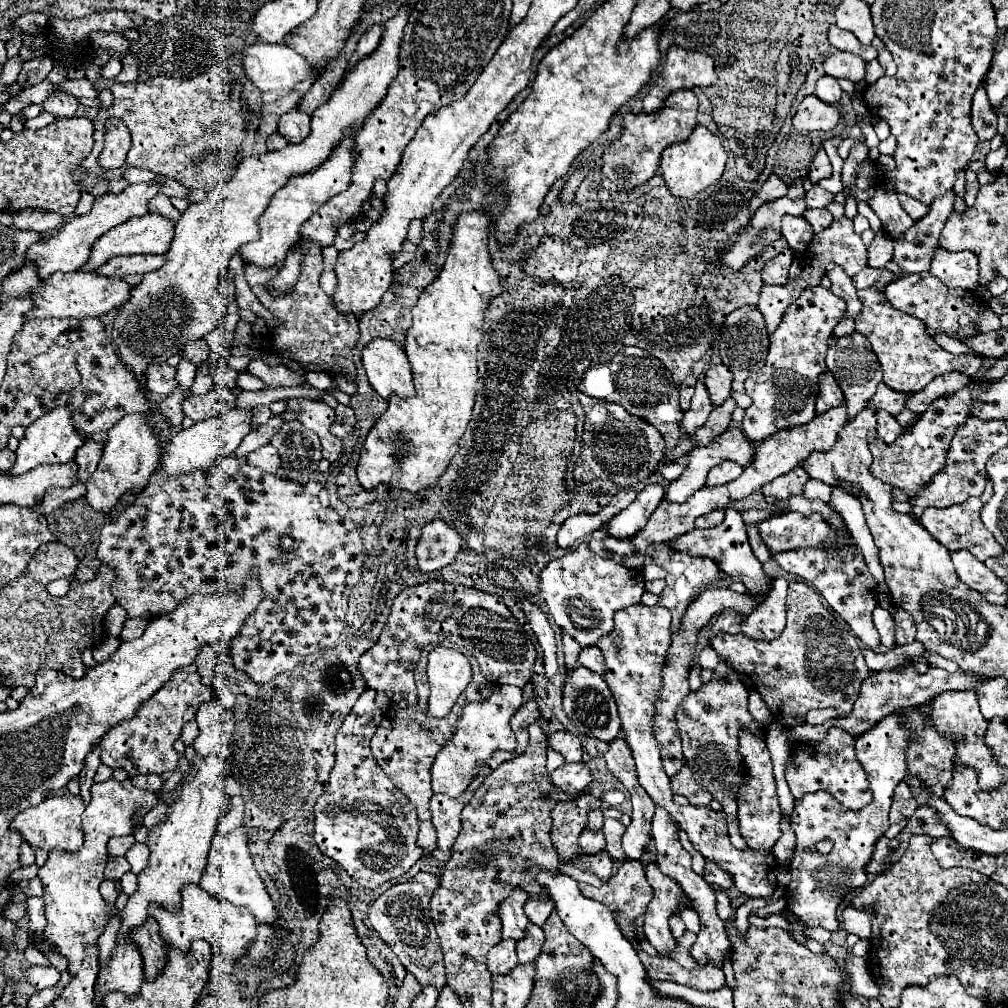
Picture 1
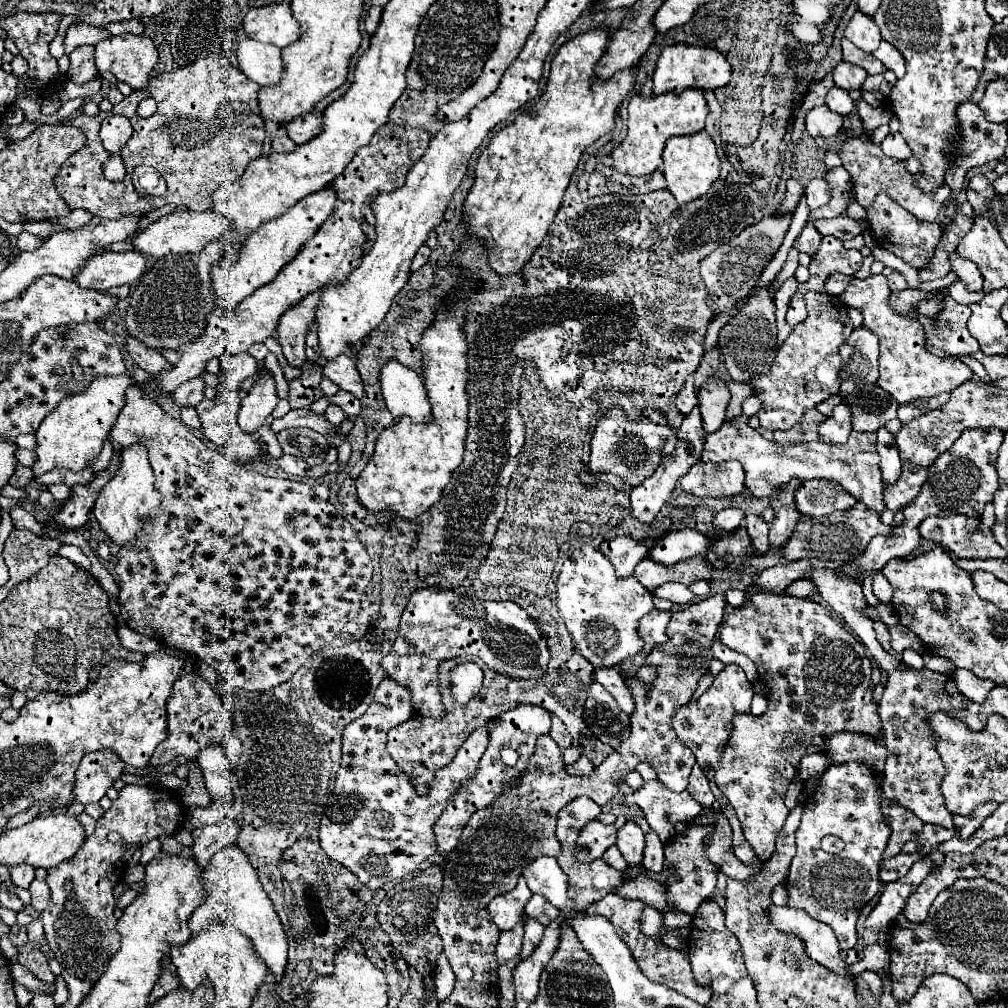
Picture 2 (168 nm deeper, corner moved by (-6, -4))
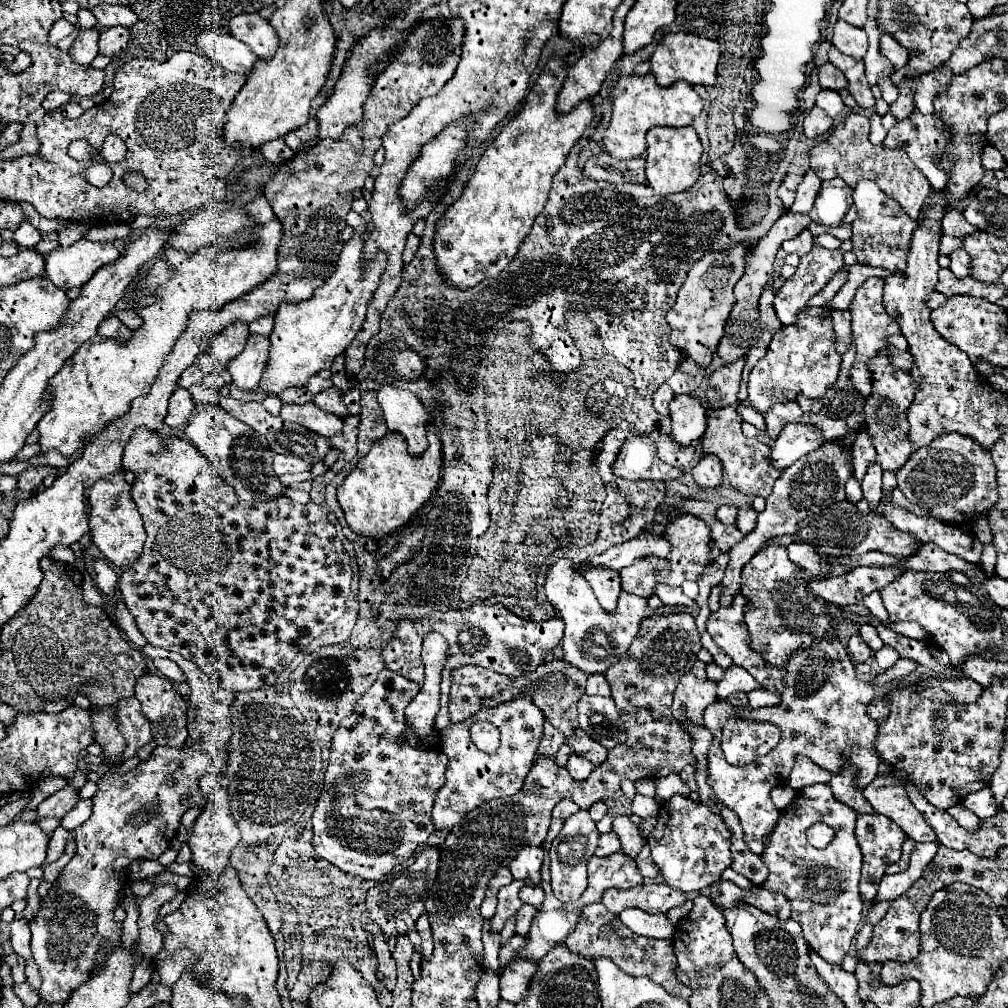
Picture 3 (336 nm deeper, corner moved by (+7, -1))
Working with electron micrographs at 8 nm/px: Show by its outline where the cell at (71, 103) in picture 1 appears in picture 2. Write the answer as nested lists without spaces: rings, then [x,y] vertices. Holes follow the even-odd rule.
[[[81,46],[73,54],[69,54],[71,66],[69,66],[65,78],[71,82],[77,82],[77,84],[85,84],[85,82],[93,80],[97,74],[93,52],[95,52],[93,46]]]

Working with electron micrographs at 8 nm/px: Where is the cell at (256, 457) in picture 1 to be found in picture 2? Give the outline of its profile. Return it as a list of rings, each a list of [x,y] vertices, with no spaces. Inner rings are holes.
[[[283,454],[277,464],[287,472],[287,474],[293,474],[293,476],[305,476],[305,470],[307,470],[307,462],[301,460],[301,458],[293,458],[293,456],[287,456]]]

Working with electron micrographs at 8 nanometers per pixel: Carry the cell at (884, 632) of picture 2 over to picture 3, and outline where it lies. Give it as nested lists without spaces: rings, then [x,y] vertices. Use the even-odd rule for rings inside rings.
[[[856,633],[856,635],[850,637],[848,651],[850,651],[850,655],[852,655],[852,659],[856,663],[864,663],[864,661],[868,661],[868,659],[874,657],[874,651],[870,649],[870,645],[866,645],[866,641],[862,641],[860,633]]]

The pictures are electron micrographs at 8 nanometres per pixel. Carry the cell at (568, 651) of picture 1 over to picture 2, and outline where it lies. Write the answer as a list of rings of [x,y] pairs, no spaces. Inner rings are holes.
[[[577,652],[557,670],[557,674],[545,674],[541,678],[529,678],[529,680],[523,680],[523,678],[517,680],[517,678],[511,678],[505,674],[497,674],[497,672],[489,670],[483,662],[479,662],[479,666],[485,672],[483,688],[479,690],[477,696],[473,696],[473,700],[469,700],[469,704],[465,704],[465,706],[455,704],[451,690],[447,690],[447,694],[443,696],[443,702],[447,708],[445,718],[415,716],[407,724],[399,724],[399,728],[393,728],[389,732],[387,750],[389,750],[391,758],[395,758],[397,764],[403,768],[403,772],[407,772],[407,776],[411,776],[419,794],[427,794],[427,782],[433,780],[433,776],[439,768],[447,766],[453,760],[457,750],[463,746],[465,738],[475,728],[485,726],[487,720],[499,716],[499,712],[507,712],[525,702],[541,706],[547,712],[561,718],[561,722],[565,724],[565,728],[573,740],[581,742],[583,746],[589,744],[589,748],[583,748],[583,754],[587,754],[593,760],[593,764],[601,764],[605,760],[605,756],[609,756],[613,752],[613,748],[603,744],[599,738],[595,738],[591,734],[591,730],[587,728],[587,724],[583,722],[583,706],[587,700],[587,690],[593,682],[595,668],[591,668],[591,664],[587,664],[587,660],[583,660],[583,656],[579,656]]]

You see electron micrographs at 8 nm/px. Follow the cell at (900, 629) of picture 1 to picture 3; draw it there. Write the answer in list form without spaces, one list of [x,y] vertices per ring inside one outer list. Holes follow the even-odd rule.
[[[860,625],[860,635],[862,635],[862,639],[864,639],[874,651],[878,651],[878,649],[884,647],[884,645],[882,645],[882,639],[878,637],[878,633],[876,633],[876,629],[874,629],[872,625]]]

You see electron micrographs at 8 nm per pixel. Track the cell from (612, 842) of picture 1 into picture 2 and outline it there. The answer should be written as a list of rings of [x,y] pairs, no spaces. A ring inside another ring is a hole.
[[[627,820],[627,824],[617,834],[617,848],[621,850],[623,858],[629,866],[639,866],[643,860],[643,848],[645,848],[645,834],[639,828],[637,822]]]

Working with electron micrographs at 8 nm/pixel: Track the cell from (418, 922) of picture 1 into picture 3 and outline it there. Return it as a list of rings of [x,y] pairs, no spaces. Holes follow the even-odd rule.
[[[426,847],[410,867],[386,875],[382,881],[378,881],[376,887],[368,891],[366,909],[370,913],[370,919],[380,925],[386,939],[396,939],[398,935],[408,935],[410,931],[416,931],[416,921],[424,913],[424,899],[428,897],[430,885],[436,879],[438,861],[438,847]]]

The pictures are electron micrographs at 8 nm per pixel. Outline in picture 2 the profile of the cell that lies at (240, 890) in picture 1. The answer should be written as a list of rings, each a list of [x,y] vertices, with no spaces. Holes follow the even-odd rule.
[[[237,846],[219,850],[213,856],[209,868],[205,868],[201,884],[205,888],[205,900],[189,916],[187,926],[191,934],[197,934],[213,924],[237,926],[251,940],[251,948],[255,956],[265,962],[267,970],[271,974],[283,974],[287,966],[287,934],[279,922],[279,916],[269,896],[261,888],[261,882],[253,866],[249,864],[249,858]]]

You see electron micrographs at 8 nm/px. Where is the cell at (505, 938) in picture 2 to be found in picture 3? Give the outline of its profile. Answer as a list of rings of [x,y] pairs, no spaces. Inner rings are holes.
[[[512,881],[510,885],[506,885],[506,887],[500,889],[496,915],[494,915],[492,921],[490,921],[490,925],[492,925],[490,933],[500,933],[502,927],[504,927],[504,923],[506,923],[508,919],[512,919],[512,917],[518,913],[518,909],[522,907],[522,901],[520,901],[520,897],[518,897],[520,887],[522,887],[520,881]]]

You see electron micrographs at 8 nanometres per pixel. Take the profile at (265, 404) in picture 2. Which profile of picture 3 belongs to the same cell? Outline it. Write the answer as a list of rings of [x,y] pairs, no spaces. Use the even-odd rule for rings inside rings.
[[[266,335],[248,337],[244,351],[238,357],[234,357],[234,361],[230,361],[228,365],[228,371],[236,387],[246,391],[258,389],[258,381],[262,379],[262,373],[266,369],[268,351],[270,351],[270,341]]]

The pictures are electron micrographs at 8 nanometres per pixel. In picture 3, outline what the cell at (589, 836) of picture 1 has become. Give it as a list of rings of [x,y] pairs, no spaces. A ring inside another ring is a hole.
[[[578,811],[570,815],[562,827],[562,831],[556,835],[550,847],[550,875],[552,875],[552,891],[560,901],[574,901],[582,895],[586,889],[586,861],[594,855],[598,845],[600,831],[596,829],[596,823],[590,819],[588,811]]]

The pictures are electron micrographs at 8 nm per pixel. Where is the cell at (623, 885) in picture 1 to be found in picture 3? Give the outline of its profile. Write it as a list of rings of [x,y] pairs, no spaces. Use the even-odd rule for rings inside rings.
[[[592,903],[582,909],[582,915],[576,923],[576,929],[572,935],[566,937],[566,947],[574,953],[580,953],[588,959],[592,957],[608,957],[612,959],[622,971],[630,975],[642,975],[652,979],[654,983],[662,985],[670,995],[680,995],[680,997],[690,997],[692,991],[682,985],[676,979],[676,957],[674,957],[674,947],[670,939],[648,939],[634,935],[630,929],[622,925],[620,917],[616,913],[610,913],[602,903]]]

